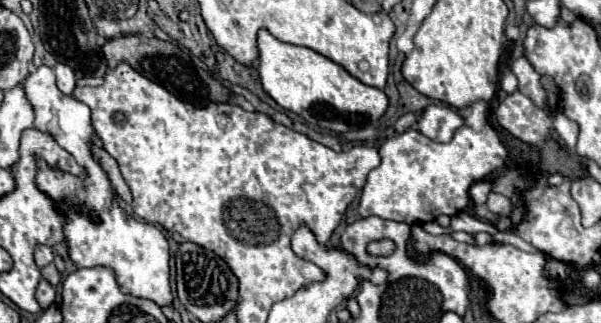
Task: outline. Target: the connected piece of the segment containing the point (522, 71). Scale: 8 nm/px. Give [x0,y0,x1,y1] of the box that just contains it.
[511,57,545,109]

